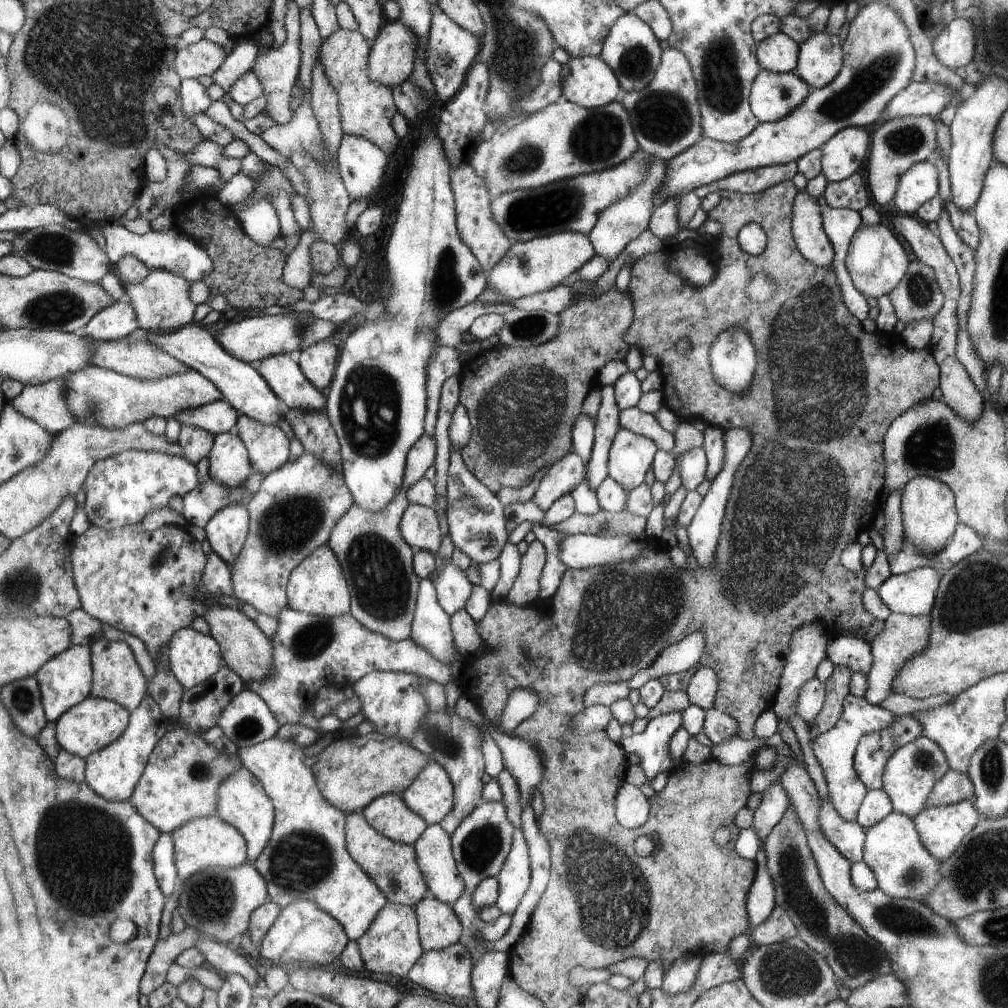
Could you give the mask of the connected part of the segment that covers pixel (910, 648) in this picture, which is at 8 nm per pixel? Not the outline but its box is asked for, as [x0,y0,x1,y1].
[864,613,932,705]

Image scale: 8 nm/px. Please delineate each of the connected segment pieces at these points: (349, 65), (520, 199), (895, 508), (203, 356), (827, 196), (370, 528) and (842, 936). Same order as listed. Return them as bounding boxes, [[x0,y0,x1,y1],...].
[[321,29,398,154],[491,148,650,242],[882,489,905,554],[143,324,290,426],[822,172,870,212],[329,435,437,641],[764,807,893,990]]

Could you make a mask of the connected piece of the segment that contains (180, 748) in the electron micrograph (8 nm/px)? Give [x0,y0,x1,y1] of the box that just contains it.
[131,727,244,833]

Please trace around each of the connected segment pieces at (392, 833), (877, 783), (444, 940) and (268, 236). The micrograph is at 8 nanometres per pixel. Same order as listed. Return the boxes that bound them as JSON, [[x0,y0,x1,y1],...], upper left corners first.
[[361,793,429,845],[853,714,922,790],[416,895,462,951],[237,195,280,247]]

